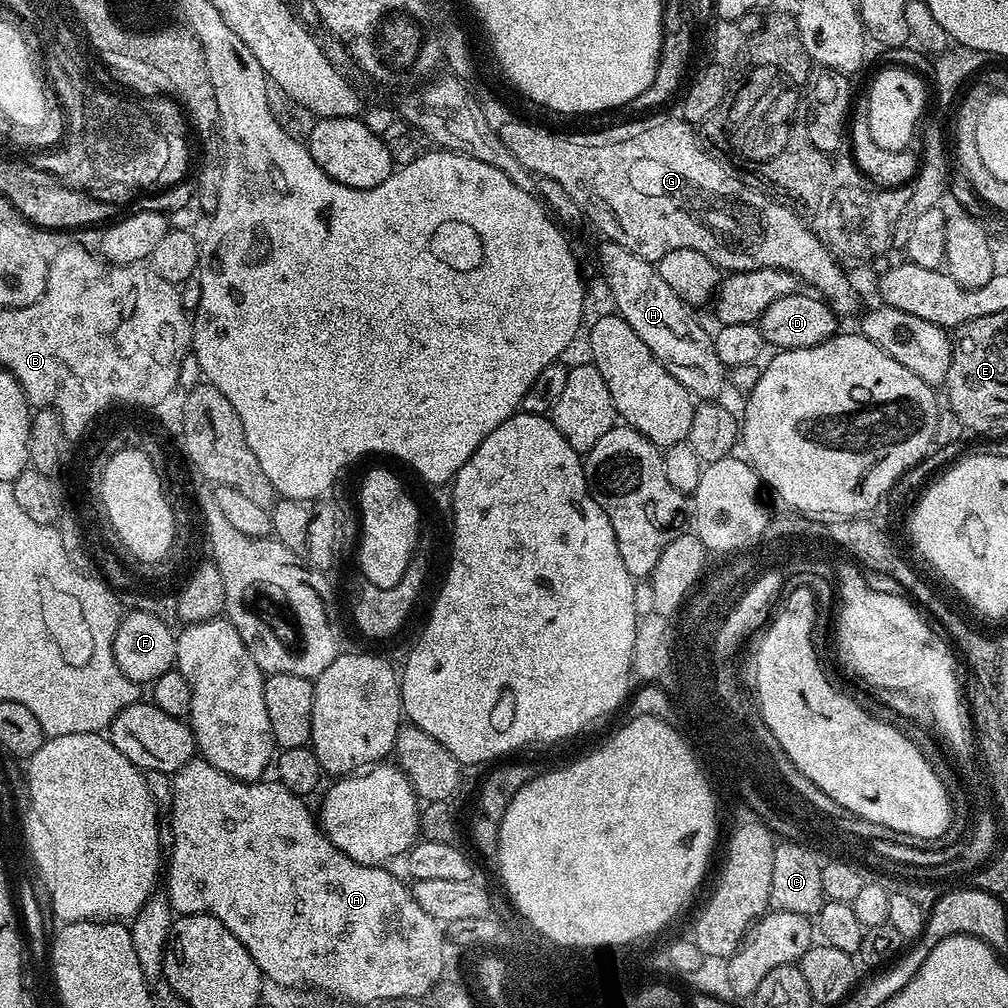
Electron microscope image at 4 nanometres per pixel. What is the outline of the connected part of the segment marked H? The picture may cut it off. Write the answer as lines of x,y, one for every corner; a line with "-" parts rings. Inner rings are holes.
601,239
599,243
596,260
600,263
604,284
616,303
615,311
646,343
663,368
693,397
717,399
726,386
726,369
714,350
713,335
696,320
693,309
667,285
651,261
618,246
613,240

